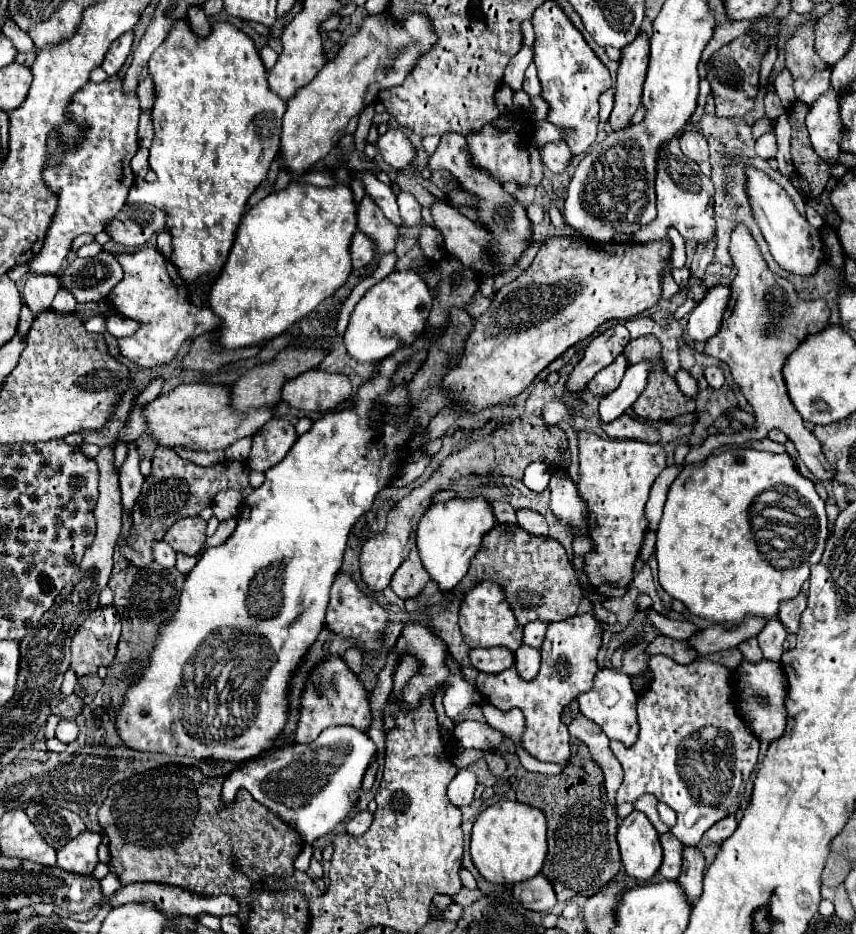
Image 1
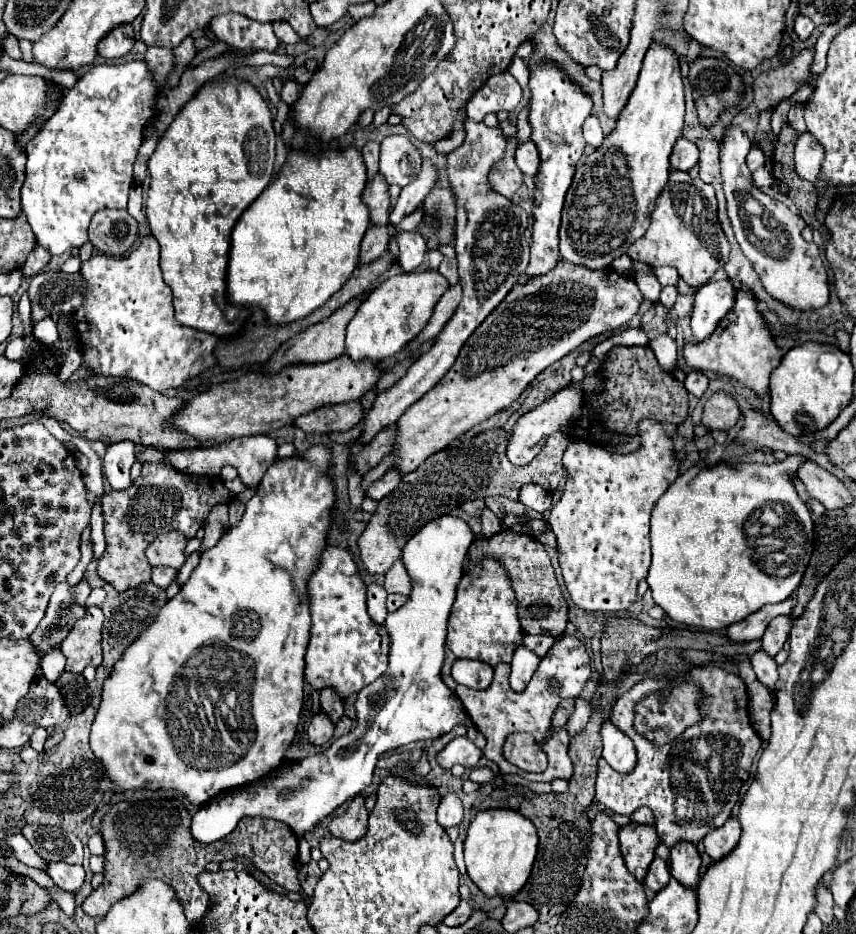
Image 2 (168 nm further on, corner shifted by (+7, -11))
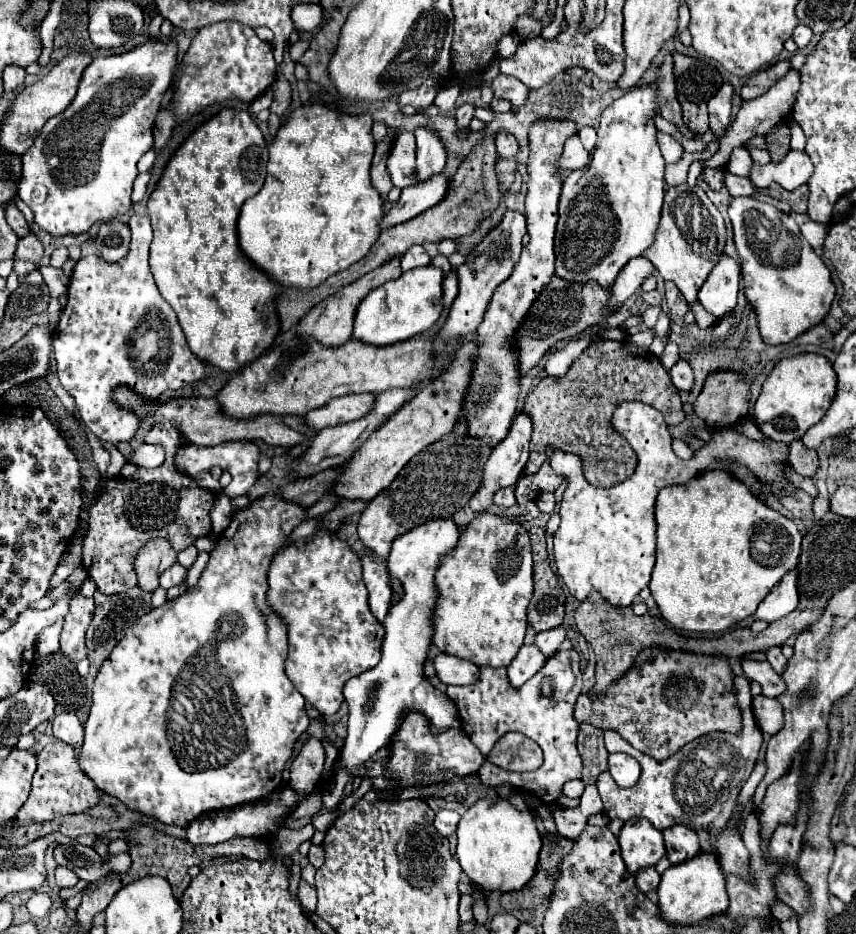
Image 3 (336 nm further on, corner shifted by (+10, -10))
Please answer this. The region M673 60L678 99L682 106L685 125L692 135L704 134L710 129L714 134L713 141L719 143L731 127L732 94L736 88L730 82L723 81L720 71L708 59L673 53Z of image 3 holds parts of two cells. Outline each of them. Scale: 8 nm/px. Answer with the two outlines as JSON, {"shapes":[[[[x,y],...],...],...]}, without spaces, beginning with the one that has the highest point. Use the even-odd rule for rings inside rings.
{"shapes":[[[[673,53],[678,99],[685,125],[692,135],[704,134],[709,129],[708,101],[722,87],[723,76],[711,61]]],[[[724,81],[714,97],[708,101],[709,129],[714,134],[714,142],[719,143],[731,127],[732,94],[735,90],[730,82]]]]}

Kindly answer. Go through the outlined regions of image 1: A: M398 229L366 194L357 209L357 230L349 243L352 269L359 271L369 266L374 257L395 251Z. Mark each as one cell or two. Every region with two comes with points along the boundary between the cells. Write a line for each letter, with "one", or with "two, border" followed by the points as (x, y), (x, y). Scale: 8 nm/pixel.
A: two, border (357, 230), (372, 244), (372, 251), (375, 256)

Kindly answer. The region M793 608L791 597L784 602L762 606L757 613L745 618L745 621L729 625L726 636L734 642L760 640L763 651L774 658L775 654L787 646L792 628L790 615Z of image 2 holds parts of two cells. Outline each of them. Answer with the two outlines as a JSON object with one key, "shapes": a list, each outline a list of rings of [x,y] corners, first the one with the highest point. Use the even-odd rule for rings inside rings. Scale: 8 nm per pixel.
{"shapes":[[[[787,598],[784,602],[762,606],[757,613],[749,615],[745,621],[737,622],[736,625],[729,625],[726,636],[734,642],[751,642],[760,640],[765,633],[765,629],[773,618],[782,615],[791,615],[793,598]]],[[[790,615],[773,618],[772,622],[767,625],[763,637],[760,638],[763,651],[774,658],[775,654],[787,646],[791,628],[792,618],[790,618]]]]}

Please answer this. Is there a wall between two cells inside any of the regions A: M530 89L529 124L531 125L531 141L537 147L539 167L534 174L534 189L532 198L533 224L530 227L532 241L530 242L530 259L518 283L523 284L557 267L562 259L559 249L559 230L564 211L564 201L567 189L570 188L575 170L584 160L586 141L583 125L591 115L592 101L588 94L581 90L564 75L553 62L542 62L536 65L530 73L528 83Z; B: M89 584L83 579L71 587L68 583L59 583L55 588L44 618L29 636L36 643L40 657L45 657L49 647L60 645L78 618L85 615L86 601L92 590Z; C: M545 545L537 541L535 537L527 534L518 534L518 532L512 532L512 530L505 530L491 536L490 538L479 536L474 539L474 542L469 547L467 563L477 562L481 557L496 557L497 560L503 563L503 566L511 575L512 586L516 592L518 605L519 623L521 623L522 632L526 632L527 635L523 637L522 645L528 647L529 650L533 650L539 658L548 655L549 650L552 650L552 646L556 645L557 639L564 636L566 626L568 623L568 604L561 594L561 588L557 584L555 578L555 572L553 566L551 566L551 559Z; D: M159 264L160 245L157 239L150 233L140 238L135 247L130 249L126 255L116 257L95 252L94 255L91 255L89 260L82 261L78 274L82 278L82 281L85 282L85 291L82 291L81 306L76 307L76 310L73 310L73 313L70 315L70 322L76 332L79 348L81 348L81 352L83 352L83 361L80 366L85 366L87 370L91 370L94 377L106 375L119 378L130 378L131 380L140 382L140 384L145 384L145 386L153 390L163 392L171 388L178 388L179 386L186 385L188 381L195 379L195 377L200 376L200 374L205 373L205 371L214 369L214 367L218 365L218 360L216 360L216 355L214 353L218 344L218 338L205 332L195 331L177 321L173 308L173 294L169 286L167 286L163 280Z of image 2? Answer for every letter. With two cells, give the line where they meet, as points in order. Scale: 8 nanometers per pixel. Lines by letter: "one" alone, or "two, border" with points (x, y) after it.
A: one
B: two, border (70, 587), (70, 598), (75, 604), (85, 607)
C: two, border (527, 635), (540, 633), (553, 635), (557, 638)
D: one

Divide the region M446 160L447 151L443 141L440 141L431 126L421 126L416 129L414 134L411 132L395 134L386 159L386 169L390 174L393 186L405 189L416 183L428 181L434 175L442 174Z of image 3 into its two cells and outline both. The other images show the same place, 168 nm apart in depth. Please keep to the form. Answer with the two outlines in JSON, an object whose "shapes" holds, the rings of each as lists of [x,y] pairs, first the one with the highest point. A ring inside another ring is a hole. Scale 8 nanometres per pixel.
{"shapes":[[[[431,126],[418,127],[414,136],[416,142],[416,183],[420,184],[428,181],[434,175],[443,173],[447,151],[443,141],[440,141]]],[[[411,132],[395,134],[386,159],[393,186],[405,189],[416,184],[416,142]]]]}

